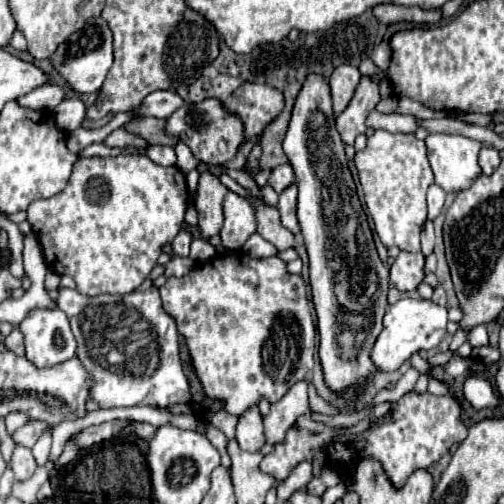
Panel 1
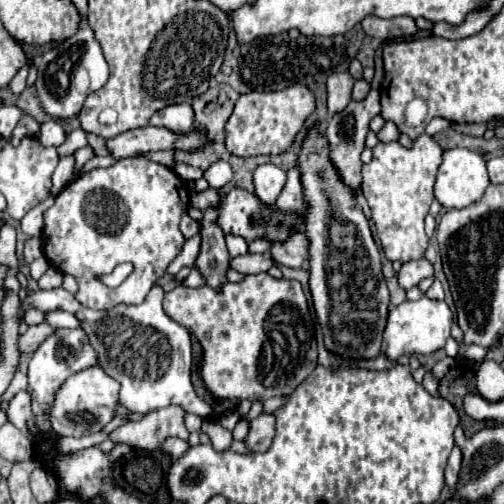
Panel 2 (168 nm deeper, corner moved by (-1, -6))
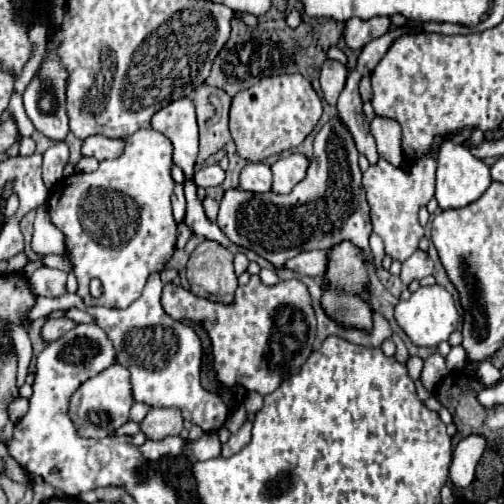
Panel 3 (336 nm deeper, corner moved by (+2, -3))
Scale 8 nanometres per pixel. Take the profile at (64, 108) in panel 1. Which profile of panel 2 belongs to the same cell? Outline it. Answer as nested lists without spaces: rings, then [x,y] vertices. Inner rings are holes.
[[[47,120],[41,124],[41,132],[37,134],[37,140],[41,146],[59,146],[65,142],[65,132],[61,122],[57,120]]]

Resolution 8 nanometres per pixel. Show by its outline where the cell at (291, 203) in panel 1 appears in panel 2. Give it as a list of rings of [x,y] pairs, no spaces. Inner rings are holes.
[[[291,168],[287,170],[287,182],[283,186],[283,192],[279,194],[275,206],[279,210],[285,210],[285,212],[301,212],[303,206],[305,206],[305,200],[303,200],[303,186],[301,186],[301,172],[299,168]]]

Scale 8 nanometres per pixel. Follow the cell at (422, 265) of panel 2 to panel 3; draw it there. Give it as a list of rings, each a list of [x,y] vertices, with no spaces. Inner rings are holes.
[[[420,249],[402,263],[400,279],[404,285],[410,285],[414,279],[424,279],[428,275],[432,275],[432,259]]]

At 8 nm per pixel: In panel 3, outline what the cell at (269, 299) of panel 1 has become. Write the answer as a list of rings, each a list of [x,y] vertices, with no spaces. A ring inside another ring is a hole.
[[[252,275],[250,283],[240,285],[236,289],[234,301],[228,305],[214,303],[210,299],[194,295],[192,291],[184,289],[182,285],[168,283],[168,285],[164,285],[164,291],[162,291],[162,307],[176,321],[192,319],[194,323],[200,323],[204,327],[204,331],[208,333],[208,337],[212,341],[212,369],[216,371],[216,377],[224,387],[242,385],[260,395],[268,395],[268,393],[276,391],[282,385],[282,381],[286,381],[286,377],[296,375],[302,369],[302,365],[306,363],[306,359],[310,357],[310,353],[314,351],[316,317],[314,317],[314,311],[310,305],[308,289],[298,279],[280,281],[276,285],[264,285],[258,275]]]

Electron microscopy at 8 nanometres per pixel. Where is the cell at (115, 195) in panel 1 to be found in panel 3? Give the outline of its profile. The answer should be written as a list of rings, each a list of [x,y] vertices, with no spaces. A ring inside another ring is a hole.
[[[140,129],[126,139],[126,149],[118,159],[106,159],[94,173],[74,173],[58,181],[48,195],[48,213],[54,227],[64,233],[66,257],[72,263],[72,273],[78,279],[78,295],[84,303],[104,307],[128,307],[144,289],[150,273],[166,269],[170,257],[176,251],[176,221],[172,217],[170,195],[174,191],[172,169],[172,143],[154,129]],[[90,279],[102,281],[102,295],[92,297],[88,291]]]

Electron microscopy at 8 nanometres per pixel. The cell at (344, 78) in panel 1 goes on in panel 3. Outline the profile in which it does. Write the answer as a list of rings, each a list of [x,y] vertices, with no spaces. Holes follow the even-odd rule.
[[[330,59],[324,63],[324,69],[322,69],[322,73],[320,73],[320,87],[322,87],[324,99],[326,99],[330,105],[336,105],[338,95],[340,95],[342,89],[344,89],[346,77],[348,77],[348,71],[346,71],[346,67],[344,67],[342,63],[330,61]]]

